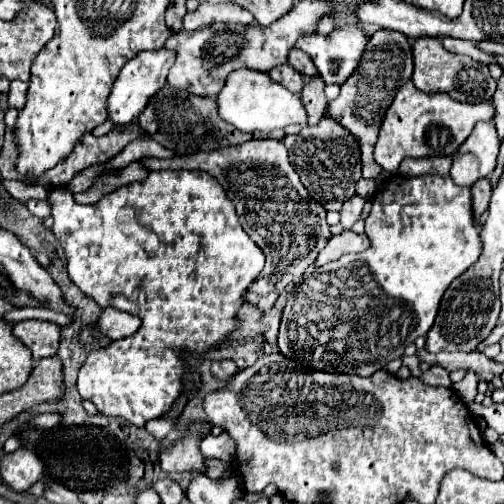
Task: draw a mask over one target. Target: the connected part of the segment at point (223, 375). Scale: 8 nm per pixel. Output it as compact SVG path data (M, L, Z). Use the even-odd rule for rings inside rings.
M221 360L221 362L213 362L211 372L215 378L219 380L231 380L237 374L237 364L233 360Z

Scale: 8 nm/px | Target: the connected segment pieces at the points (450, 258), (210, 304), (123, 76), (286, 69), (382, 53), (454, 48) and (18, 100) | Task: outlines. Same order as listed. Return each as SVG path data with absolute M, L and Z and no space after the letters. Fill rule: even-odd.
M395 174L387 180L387 184L383 186L383 190L379 190L373 196L371 202L371 212L365 218L365 234L371 242L371 246L361 252L361 254L347 254L341 256L335 262L329 262L321 268L313 268L311 272L307 272L303 276L303 282L297 284L293 288L293 292L289 294L287 306L283 310L283 320L281 320L281 328L279 328L279 350L293 360L299 360L303 366L307 368L315 368L315 370L323 370L323 372L345 372L345 374L359 374L359 376L371 376L377 370L383 370L391 360L401 358L403 350L415 342L415 338L425 336L429 332L429 328L433 326L433 320L437 316L439 310L439 302L445 294L445 290L449 288L449 284L461 276L469 266L473 266L483 250L481 238L479 238L479 230L475 224L475 216L473 216L473 204L471 204L471 188L469 186L459 186L453 182L453 178L449 174L445 176L433 176L433 174L423 174L423 176L413 176L413 178L405 178L401 174ZM347 278L353 278L353 282L349 284Z
M157 170L157 172L149 172L149 176L143 182L131 182L127 186L117 188L115 192L103 196L99 202L91 204L91 206L83 206L77 204L73 200L73 194L67 188L55 188L49 192L47 200L53 206L53 232L59 240L59 244L63 246L65 254L67 254L67 274L73 280L73 284L89 298L93 298L101 308L107 306L115 306L117 310L125 310L129 314L135 314L141 318L141 328L137 332L137 336L131 338L123 338L123 340L115 340L105 348L97 348L93 350L85 364L79 370L79 378L77 378L77 390L81 394L81 398L91 400L105 416L117 416L123 418L127 422L131 422L137 428L145 428L147 420L155 420L161 418L165 412L169 412L169 408L173 406L173 402L179 398L179 394L183 392L183 376L185 376L185 356L183 352L197 352L199 356L205 356L207 352L211 352L215 346L219 346L223 340L229 338L229 334L237 328L241 328L241 320L237 318L237 312L241 306L245 306L245 292L249 288L249 284L259 276L259 272L265 266L265 254L263 250L247 236L247 232L241 228L239 224L239 216L235 212L235 204L227 198L223 186L215 180L215 176L209 176L207 172L201 170Z
M165 48L161 50L147 50L147 52L139 52L139 56L135 56L135 60L129 60L123 70L119 72L117 80L113 82L111 94L107 98L107 116L115 126L127 126L131 124L149 104L151 96L155 96L163 86L165 86L165 78L169 68L175 62L175 54L167 52Z
M281 64L281 66L275 66L275 68L271 68L269 72L267 72L273 80L277 80L279 84L283 84L285 88L291 88L291 92L295 92L295 94L301 94L301 88L305 86L305 80L303 80L303 76L295 70L295 68L291 68L291 64Z
M377 30L361 56L361 62L357 70L347 78L347 82L341 86L341 94L337 100L333 100L327 108L327 114L339 116L339 122L359 136L361 152L363 152L363 178L377 180L383 168L373 160L373 148L377 142L379 124L391 106L391 100L399 92L399 88L411 80L413 74L413 54L411 54L411 42L405 34L395 30Z
M446 37L442 41L445 49L450 52L467 55L473 60L482 62L484 64L495 63L495 58L491 54L487 54L475 47L473 42L464 41L461 39Z
M11 82L9 108L21 110L21 106L23 106L23 102L25 102L25 94L27 94L27 84L25 84L25 82Z

